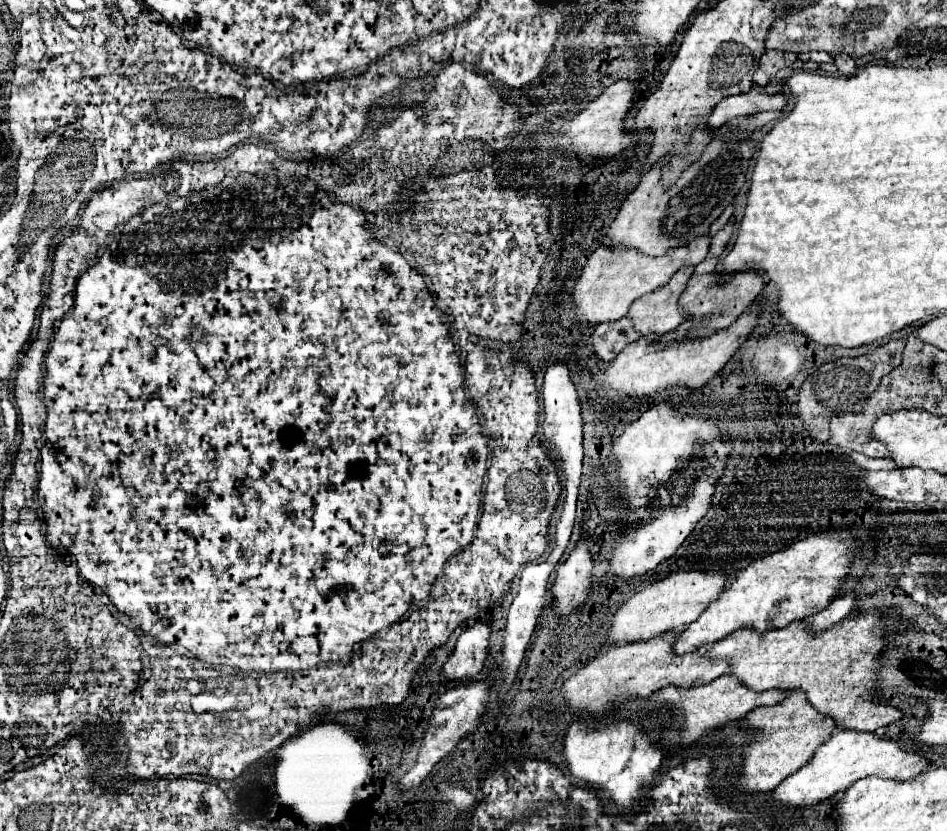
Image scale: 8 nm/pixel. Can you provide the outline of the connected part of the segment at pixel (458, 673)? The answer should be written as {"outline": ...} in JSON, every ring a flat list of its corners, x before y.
{"outline":[[476,623,474,627,466,629,458,637,452,655,448,655,446,663,442,665,440,675,448,681,472,679,484,665,488,653,488,637,490,629,486,623]]}

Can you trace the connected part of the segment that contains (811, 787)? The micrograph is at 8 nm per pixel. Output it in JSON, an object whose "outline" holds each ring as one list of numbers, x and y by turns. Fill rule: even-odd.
{"outline":[[836,729,832,733,832,737,816,749,814,757,802,769,798,769,794,775,786,777,772,791,772,797,786,807,812,807,812,805,844,791,846,787,850,787,850,783,854,783,862,777,876,775,880,779,908,781,910,777,922,773,926,767,928,767,928,761,922,759,918,753,902,751,892,741,882,739,874,733]]}

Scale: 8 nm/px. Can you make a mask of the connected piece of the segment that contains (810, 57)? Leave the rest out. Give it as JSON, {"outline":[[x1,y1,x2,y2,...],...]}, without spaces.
{"outline":[[812,51,808,53,798,54,798,59,803,62,813,61,818,64,821,63,833,63,833,57,826,52]]}

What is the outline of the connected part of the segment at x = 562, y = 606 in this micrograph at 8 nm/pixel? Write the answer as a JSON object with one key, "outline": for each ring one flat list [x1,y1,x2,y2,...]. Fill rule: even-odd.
{"outline":[[580,541,570,557,558,567,556,583,550,587,558,615,568,615,586,601,590,591,590,569,592,555,588,553,588,543]]}

